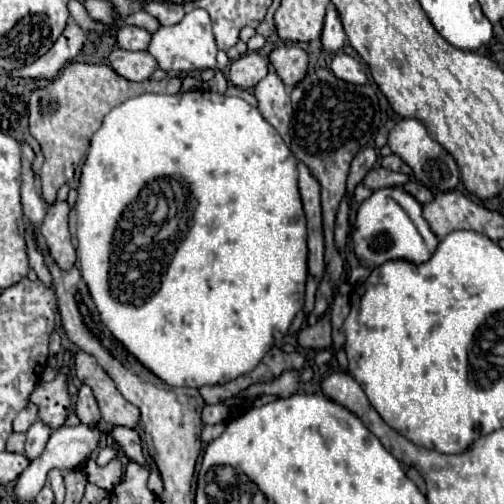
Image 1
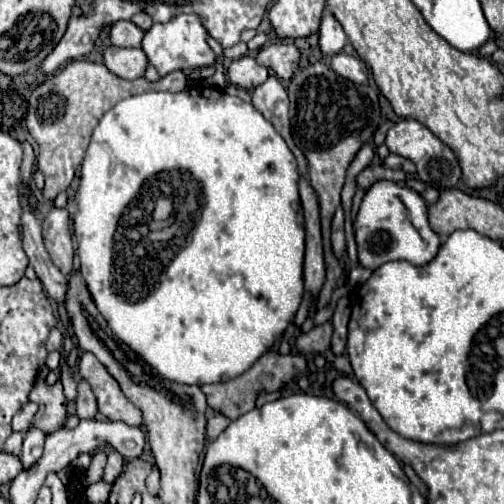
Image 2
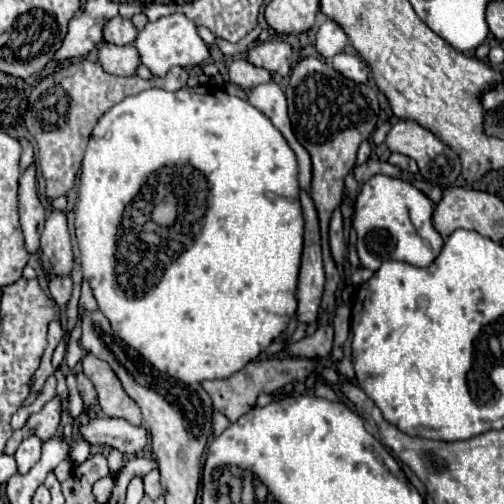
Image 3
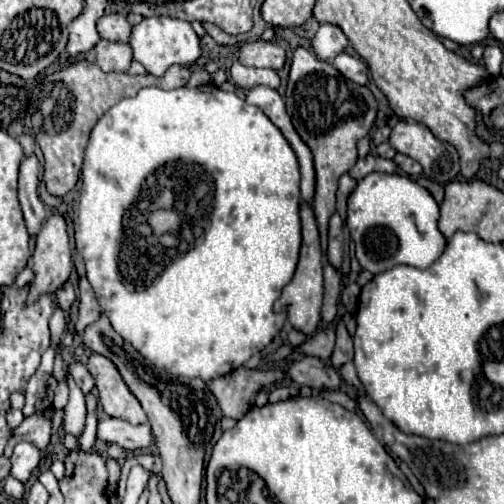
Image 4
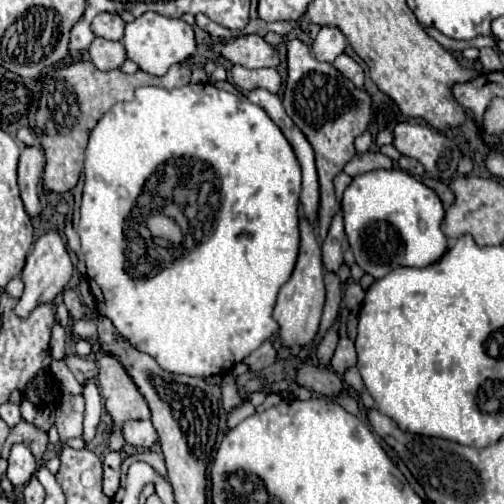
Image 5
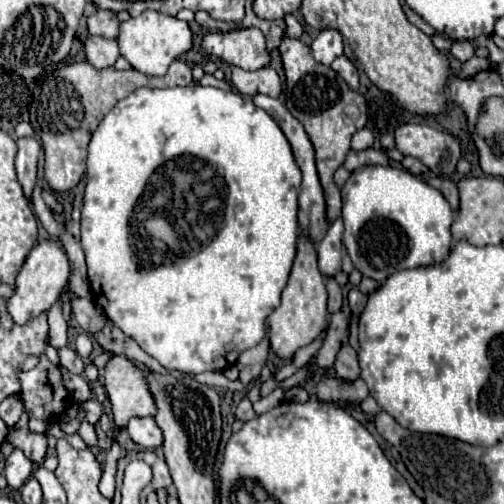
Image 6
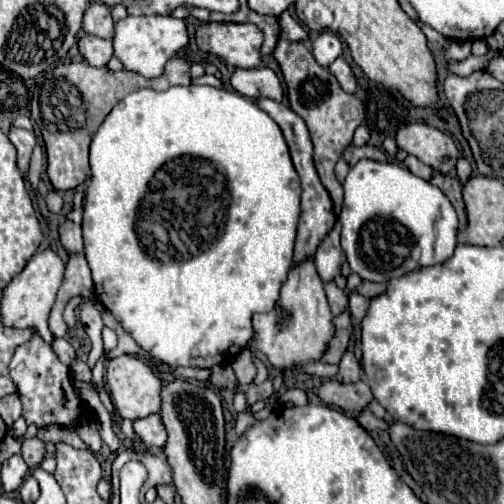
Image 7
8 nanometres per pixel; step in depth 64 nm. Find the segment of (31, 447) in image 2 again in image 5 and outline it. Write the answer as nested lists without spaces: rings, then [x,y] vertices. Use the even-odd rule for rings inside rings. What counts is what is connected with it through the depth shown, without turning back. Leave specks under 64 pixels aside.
[[[24,444],[12,446],[8,458],[8,470],[6,470],[8,480],[18,488],[24,486],[34,472],[36,472],[36,458],[32,456],[32,452]]]

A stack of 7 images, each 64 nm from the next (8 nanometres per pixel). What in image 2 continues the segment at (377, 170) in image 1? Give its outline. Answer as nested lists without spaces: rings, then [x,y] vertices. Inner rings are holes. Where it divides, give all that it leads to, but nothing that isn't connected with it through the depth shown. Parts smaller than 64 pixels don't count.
[[[370,164],[368,168],[364,168],[356,182],[358,182],[358,188],[368,188],[372,182],[380,180],[380,178],[386,178],[386,180],[394,180],[394,182],[404,182],[404,172],[402,170],[392,170],[392,168],[386,168],[384,164]]]

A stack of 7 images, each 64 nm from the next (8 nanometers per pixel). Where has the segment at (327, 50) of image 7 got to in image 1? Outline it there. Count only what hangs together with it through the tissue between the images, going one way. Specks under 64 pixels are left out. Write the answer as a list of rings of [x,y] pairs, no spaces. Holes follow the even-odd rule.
[[[332,4],[326,10],[324,30],[322,30],[320,40],[322,40],[324,50],[328,50],[328,52],[338,52],[344,46],[344,42],[346,42],[346,34],[344,34],[342,22],[340,22],[338,12],[336,12],[336,8]]]

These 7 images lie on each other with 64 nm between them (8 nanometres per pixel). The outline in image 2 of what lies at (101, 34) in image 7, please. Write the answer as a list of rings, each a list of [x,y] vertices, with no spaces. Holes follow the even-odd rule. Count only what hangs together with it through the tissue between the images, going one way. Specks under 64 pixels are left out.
[[[120,20],[110,26],[110,42],[114,46],[124,46],[124,48],[138,48],[142,42],[144,32],[130,20]]]

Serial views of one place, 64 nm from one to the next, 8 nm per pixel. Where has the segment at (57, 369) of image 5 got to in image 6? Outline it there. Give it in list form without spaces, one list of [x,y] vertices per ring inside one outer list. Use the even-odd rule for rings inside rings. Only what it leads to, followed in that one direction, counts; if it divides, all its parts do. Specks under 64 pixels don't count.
[[[64,370],[64,380],[66,380],[66,388],[70,390],[74,400],[78,400],[78,402],[94,400],[94,392],[92,392],[92,388],[86,384],[86,380],[82,376],[76,376],[76,374],[70,374],[70,372]]]

